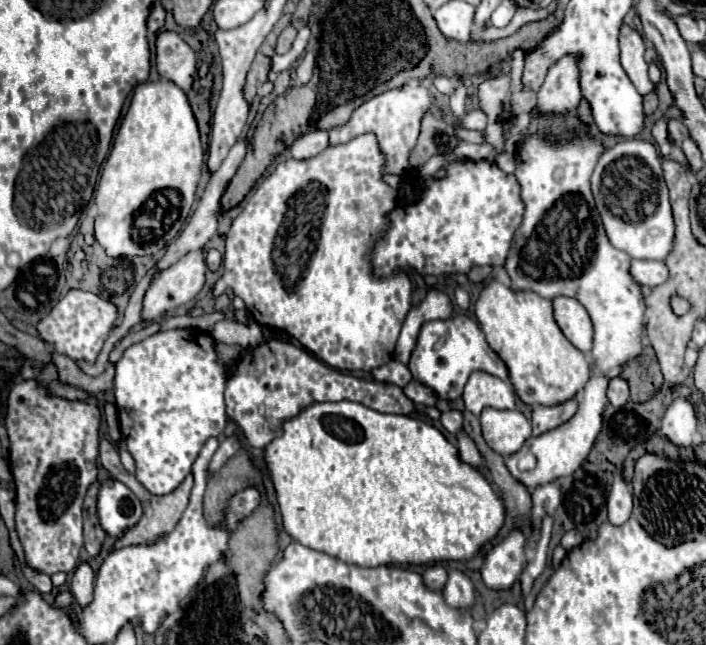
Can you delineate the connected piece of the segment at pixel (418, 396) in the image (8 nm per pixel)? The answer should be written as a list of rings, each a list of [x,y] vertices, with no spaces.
[[[412,379],[406,387],[404,387],[404,393],[418,405],[426,405],[426,407],[434,407],[438,397],[434,395],[434,391],[430,387],[426,387],[424,383],[418,383],[416,379]]]

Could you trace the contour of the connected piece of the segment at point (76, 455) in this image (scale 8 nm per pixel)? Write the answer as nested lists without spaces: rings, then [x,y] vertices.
[[[30,379],[18,383],[10,391],[4,425],[10,437],[10,469],[16,483],[16,533],[24,549],[26,565],[44,575],[54,575],[58,571],[72,573],[82,553],[82,501],[98,475],[100,411],[96,405],[82,401],[46,397],[42,387]]]

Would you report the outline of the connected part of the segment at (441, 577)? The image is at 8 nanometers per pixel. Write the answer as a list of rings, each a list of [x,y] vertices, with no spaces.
[[[440,565],[428,567],[422,577],[424,577],[424,585],[426,585],[428,589],[432,589],[432,591],[440,591],[440,589],[446,585],[446,579],[448,579],[446,569],[440,567]]]

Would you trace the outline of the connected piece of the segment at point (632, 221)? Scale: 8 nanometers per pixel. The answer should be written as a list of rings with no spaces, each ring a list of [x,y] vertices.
[[[630,139],[608,149],[594,169],[592,191],[608,239],[616,249],[626,251],[632,259],[666,262],[670,247],[674,247],[676,227],[662,177],[662,159],[652,143]]]

